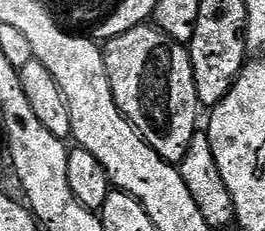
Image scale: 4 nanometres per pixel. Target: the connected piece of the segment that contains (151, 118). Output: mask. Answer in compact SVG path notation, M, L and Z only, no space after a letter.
M143 25L128 29L128 33L120 33L115 39L105 40L102 56L108 81L112 85L112 97L120 113L124 113L126 120L142 134L148 145L152 145L152 149L156 149L156 153L160 153L160 157L164 157L164 161L175 165L182 164L184 153L188 153L188 145L192 145L192 137L200 131L198 127L200 104L189 50L157 27Z

